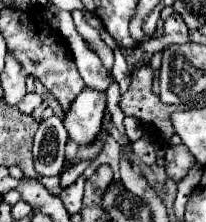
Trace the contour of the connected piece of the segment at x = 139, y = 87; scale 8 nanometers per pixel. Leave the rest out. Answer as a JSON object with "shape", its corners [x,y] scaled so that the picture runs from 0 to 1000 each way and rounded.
{"shape":[[[694,288],[684,306],[636,324],[636,378],[617,414],[587,432],[578,486],[617,514],[694,550],[704,568],[762,586],[762,631],[811,640],[850,586],[820,550],[830,514],[874,495],[917,491],[908,477],[796,468],[767,428],[743,414],[743,351],[752,315],[723,288]]]}

